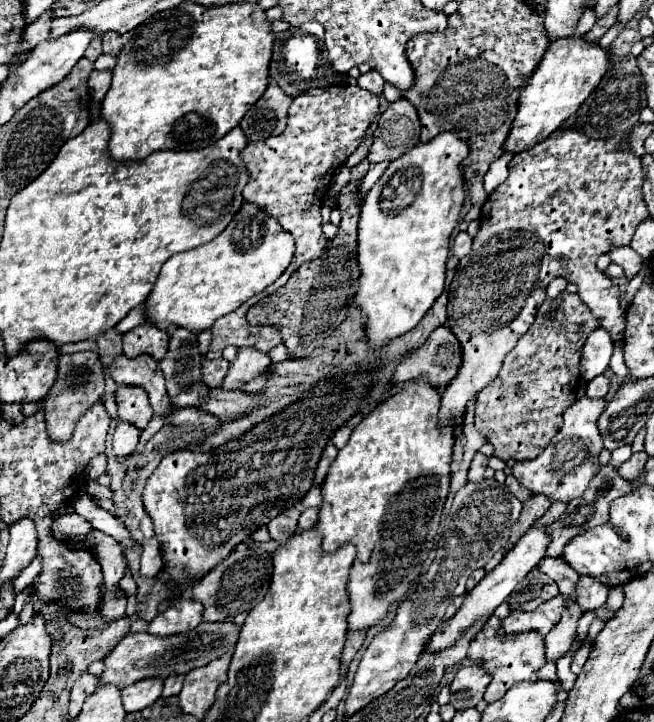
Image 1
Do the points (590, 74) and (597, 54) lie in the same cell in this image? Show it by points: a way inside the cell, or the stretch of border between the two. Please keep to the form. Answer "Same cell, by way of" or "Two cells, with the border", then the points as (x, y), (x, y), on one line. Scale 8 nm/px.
Same cell, by way of (599, 64)

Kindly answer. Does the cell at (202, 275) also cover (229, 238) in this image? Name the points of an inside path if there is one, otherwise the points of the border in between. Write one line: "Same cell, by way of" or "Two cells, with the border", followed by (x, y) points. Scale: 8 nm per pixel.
Same cell, by way of (220, 264)

